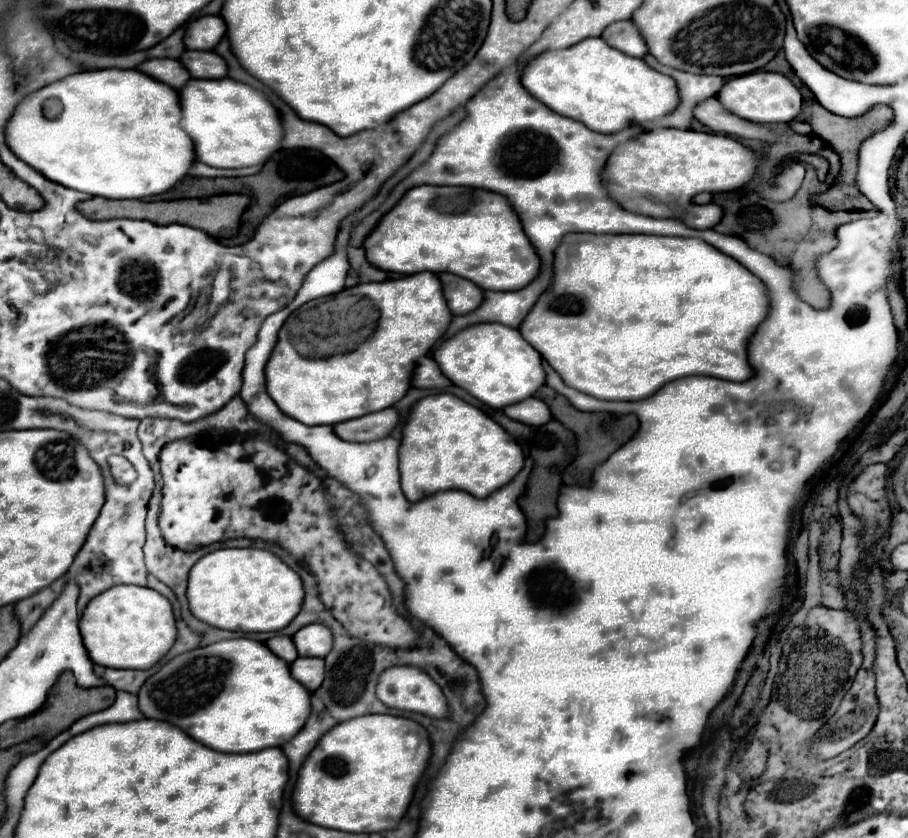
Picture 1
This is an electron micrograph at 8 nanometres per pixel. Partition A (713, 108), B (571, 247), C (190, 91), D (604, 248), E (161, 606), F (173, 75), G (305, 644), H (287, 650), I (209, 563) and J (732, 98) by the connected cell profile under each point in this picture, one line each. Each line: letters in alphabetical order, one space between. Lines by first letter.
A
B D
C
E
F
G
H
I
J

